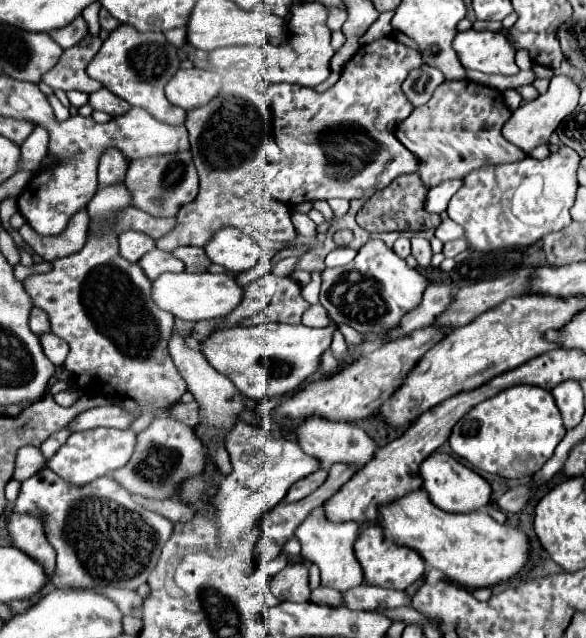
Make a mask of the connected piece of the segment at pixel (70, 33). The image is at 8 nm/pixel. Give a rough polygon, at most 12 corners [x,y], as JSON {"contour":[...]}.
{"contour":[[83,17],[49,35],[63,47],[75,47],[89,29]]}

